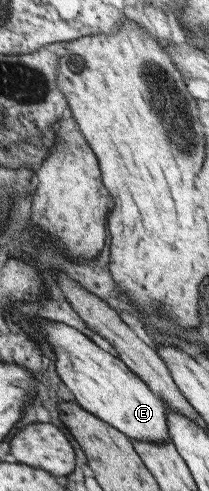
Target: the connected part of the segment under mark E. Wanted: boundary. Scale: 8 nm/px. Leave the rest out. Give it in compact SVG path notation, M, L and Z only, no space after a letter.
M39 318L33 320L33 328L46 336L57 358L58 375L82 408L109 422L132 440L154 444L170 442L164 402L119 356L112 356L99 344L94 344L86 332L63 322Z

